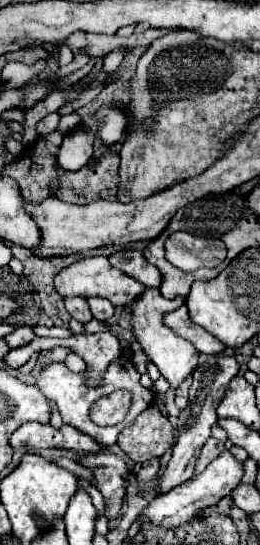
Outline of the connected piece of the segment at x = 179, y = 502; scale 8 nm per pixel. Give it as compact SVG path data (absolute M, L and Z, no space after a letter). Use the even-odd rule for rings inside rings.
M224 450L216 460L212 460L212 464L200 476L196 476L194 480L188 480L186 484L180 484L178 488L172 488L170 492L166 492L162 496L158 494L148 504L148 508L142 510L140 518L142 520L148 520L148 522L156 522L156 524L160 524L164 528L174 528L174 526L190 520L192 516L196 516L198 510L208 508L208 506L216 504L218 500L222 500L224 496L228 496L230 490L240 484L242 474L244 474L244 462L236 460L230 454L230 450Z

